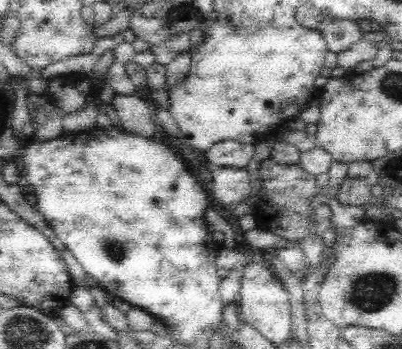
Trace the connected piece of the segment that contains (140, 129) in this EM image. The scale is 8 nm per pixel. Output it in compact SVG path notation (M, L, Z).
M116 95L112 100L124 130L151 138L157 132L154 106L135 95Z

